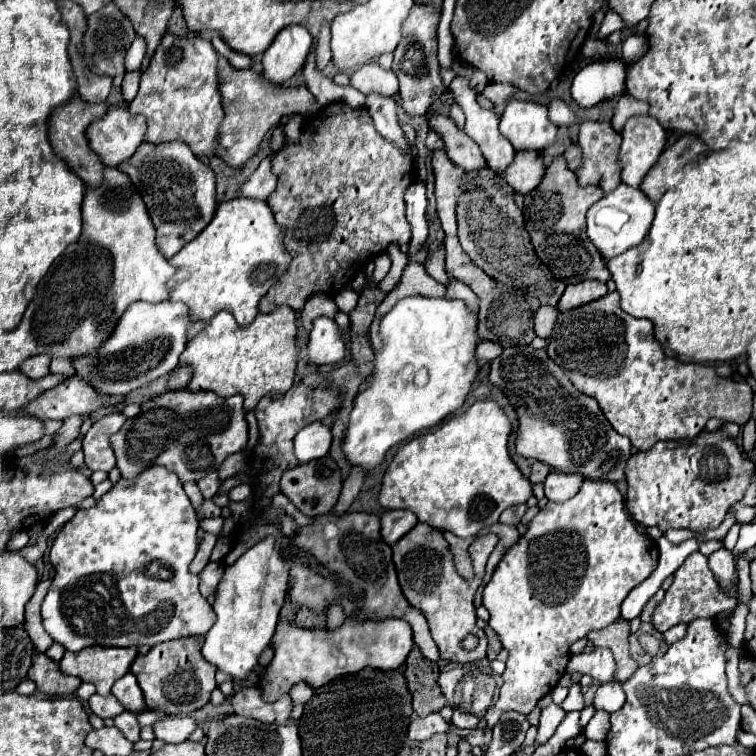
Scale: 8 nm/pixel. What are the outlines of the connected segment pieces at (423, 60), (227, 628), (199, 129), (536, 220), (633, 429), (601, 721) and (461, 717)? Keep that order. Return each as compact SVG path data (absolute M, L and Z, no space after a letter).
M414 4L408 18L402 24L404 38L394 50L394 64L392 72L398 76L400 82L400 100L402 108L412 116L424 116L430 106L442 96L444 82L440 78L440 66L436 60L438 38L436 28L440 22L440 10L432 8L430 4Z
M274 536L250 546L248 552L244 552L230 568L226 566L212 604L218 618L206 634L202 646L204 658L232 678L246 678L258 664L262 650L270 646L278 614L286 598L288 580L290 564L280 556Z
M166 34L156 48L150 66L142 72L138 96L130 102L128 110L146 116L148 142L186 142L198 158L216 154L218 126L224 120L224 110L218 92L216 76L218 54L204 38L176 38Z
M556 156L536 190L524 196L524 222L536 256L548 266L556 280L578 284L582 280L608 282L612 276L604 258L586 236L586 212L604 196L600 186L580 186L574 172L568 170L564 156Z
M610 292L586 306L570 312L560 312L556 328L546 348L548 356L566 372L570 382L586 396L598 400L604 416L614 430L630 438L638 450L648 450L660 440L682 440L698 436L710 418L722 418L724 422L736 422L744 426L752 414L752 388L746 382L734 382L720 378L714 368L702 364L684 364L676 358L668 358L662 346L654 340L652 322L636 320L620 308L618 292Z
M596 710L588 726L584 728L584 736L588 740L606 740L608 730L610 730L610 714L604 710Z
M456 708L454 716L452 716L452 724L458 726L458 728L476 728L478 718L474 714L470 714L470 712L464 712L464 710Z

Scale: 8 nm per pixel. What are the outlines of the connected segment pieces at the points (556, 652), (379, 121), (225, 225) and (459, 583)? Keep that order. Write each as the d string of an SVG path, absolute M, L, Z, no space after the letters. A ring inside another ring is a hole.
M584 480L580 492L578 492L576 496L572 496L570 500L566 500L566 502L548 502L548 504L530 520L526 534L520 536L520 540L518 540L512 548L506 550L506 554L502 556L502 560L500 560L498 568L494 570L490 582L488 582L486 588L484 588L484 606L486 606L488 612L490 612L488 624L498 632L498 636L500 636L500 640L502 640L502 646L510 652L510 658L506 660L506 670L504 670L504 674L502 674L504 686L500 688L498 702L496 702L492 708L488 708L488 712L484 714L484 720L486 720L488 728L494 728L494 724L500 720L500 716L502 716L504 712L508 712L508 710L516 710L516 712L528 716L528 714L534 710L536 702L538 702L542 696L546 696L550 690L554 690L554 686L558 684L558 680L560 680L562 674L566 672L570 646L572 646L576 640L584 638L588 632L592 632L592 630L602 630L602 628L610 626L614 620L618 620L618 618L620 618L620 604L622 604L622 600L630 594L630 590L634 590L640 582L644 582L644 580L656 570L656 566L658 566L658 544L656 544L652 538L648 538L646 534L638 532L636 524L632 522L632 518L630 518L628 512L626 512L624 498L622 498L622 494L618 492L618 488L616 488L614 484L610 484L610 482L606 482L606 480L602 480L602 482Z
M370 94L370 96L366 96L366 110L370 112L376 130L382 132L382 136L386 140L392 140L404 152L412 152L412 148L406 142L404 132L402 132L402 128L398 124L396 100L388 100L388 98L382 98L378 94Z
M232 198L216 208L212 222L190 244L186 244L186 248L174 254L174 258L170 258L170 264L178 268L174 278L166 284L170 290L170 300L178 300L188 306L190 322L208 322L220 310L228 310L234 314L240 326L248 326L256 318L260 298L286 272L290 256L282 246L282 230L276 224L268 204L264 200Z
M416 524L406 536L402 536L392 546L400 588L406 596L406 600L410 600L410 604L414 608L422 610L424 616L428 618L430 632L438 646L440 658L446 662L474 662L474 660L486 658L488 638L486 638L484 630L476 626L476 608L474 608L472 600L474 600L474 592L482 584L486 560L488 560L490 552L494 550L496 542L498 542L498 536L482 534L482 536L476 536L474 542L470 544L468 550L470 550L470 558L472 558L474 572L476 572L476 576L472 580L464 580L462 576L456 574L448 542L444 540L440 530L436 530L428 524ZM468 634L474 634L478 638L478 646L474 650L462 648L462 640Z

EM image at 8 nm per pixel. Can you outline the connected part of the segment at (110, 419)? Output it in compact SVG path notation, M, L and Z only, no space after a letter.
M122 412L106 414L98 422L94 422L92 428L86 432L82 450L86 456L86 466L90 470L110 472L116 466L114 452L110 448L110 436L112 432L118 432L122 422L126 422L126 416Z

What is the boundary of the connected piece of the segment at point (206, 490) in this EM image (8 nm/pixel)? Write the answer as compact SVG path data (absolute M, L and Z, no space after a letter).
M212 472L210 476L204 476L204 478L198 482L198 486L200 486L200 492L202 492L204 498L212 498L212 496L218 492L218 474Z

